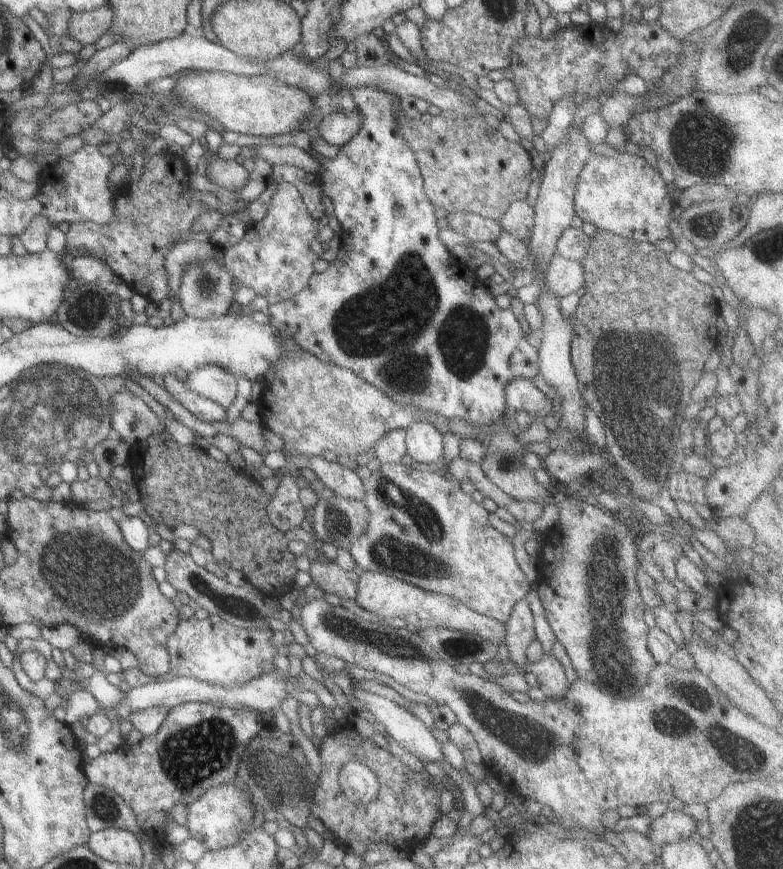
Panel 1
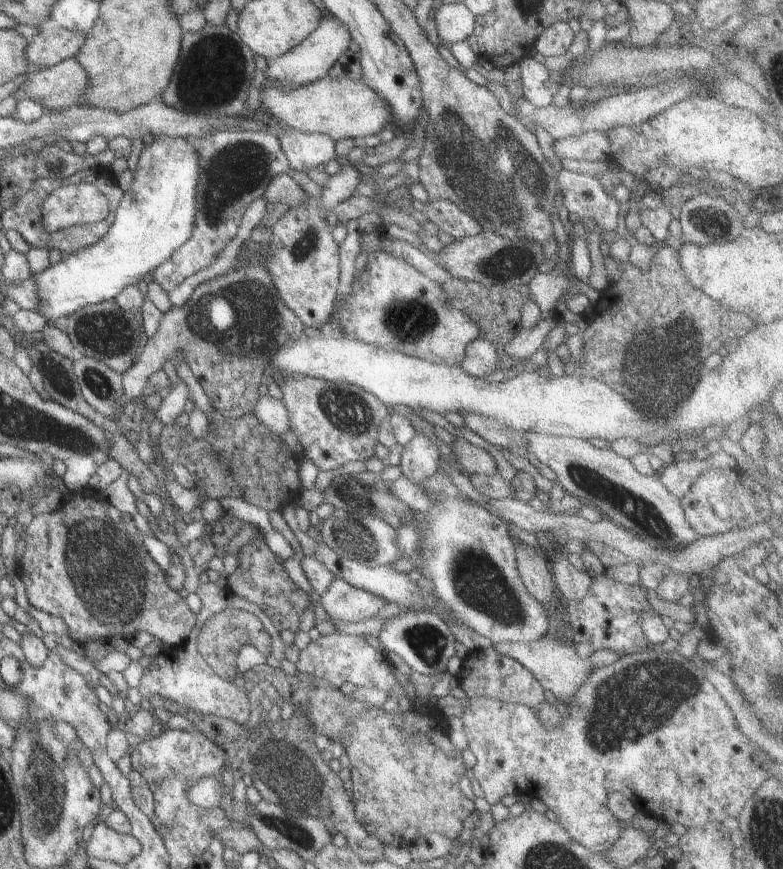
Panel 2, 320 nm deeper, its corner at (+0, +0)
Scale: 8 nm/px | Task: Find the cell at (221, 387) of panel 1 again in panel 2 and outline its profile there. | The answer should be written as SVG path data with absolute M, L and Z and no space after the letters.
M268 395L257 396L257 402L251 406L253 410L249 412L259 424L263 424L271 434L279 436L289 431L289 414L281 400L276 400Z

